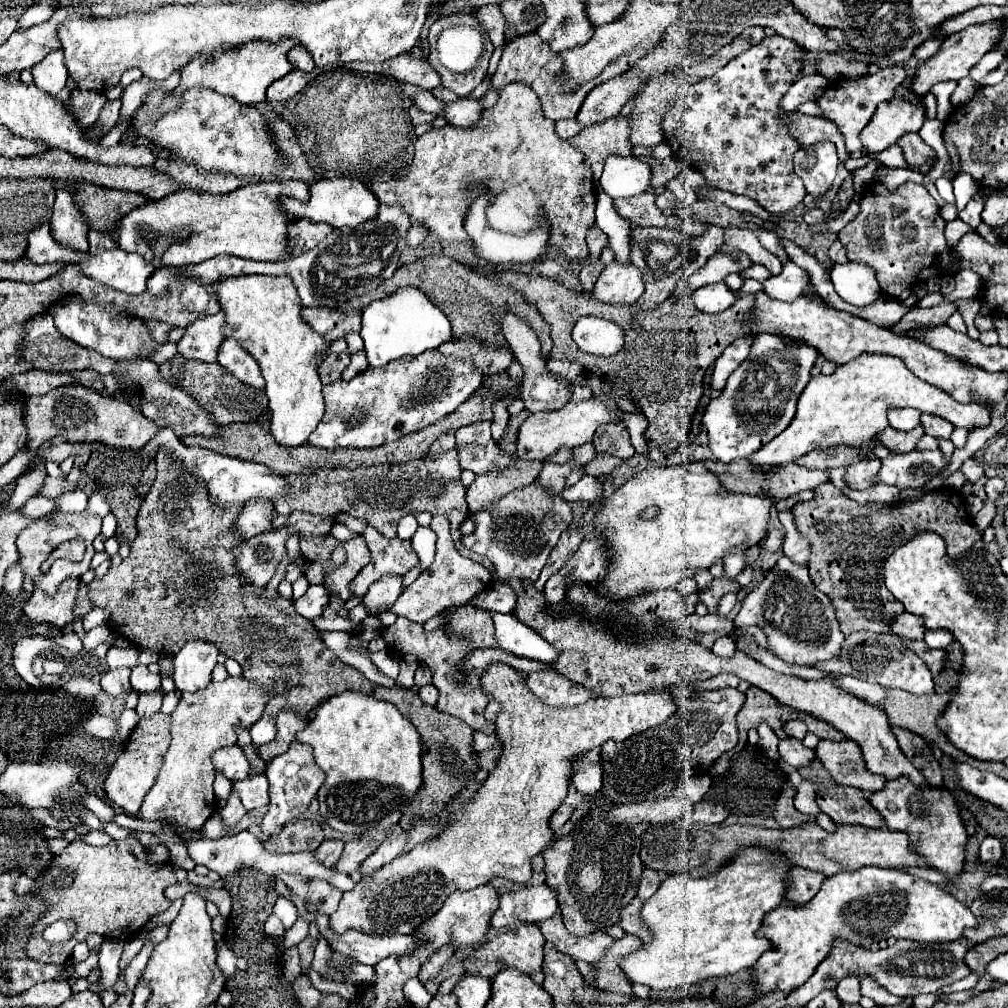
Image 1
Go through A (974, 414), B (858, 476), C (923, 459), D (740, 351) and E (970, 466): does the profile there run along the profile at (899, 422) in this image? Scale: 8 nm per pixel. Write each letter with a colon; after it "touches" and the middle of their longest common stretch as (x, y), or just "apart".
A: touches (899, 407)
B: apart
C: apart
D: apart
E: apart

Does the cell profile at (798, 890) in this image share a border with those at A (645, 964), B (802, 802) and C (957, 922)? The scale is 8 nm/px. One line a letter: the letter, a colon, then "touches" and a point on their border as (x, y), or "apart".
A: touches (784, 880)
B: apart
C: touches (815, 893)

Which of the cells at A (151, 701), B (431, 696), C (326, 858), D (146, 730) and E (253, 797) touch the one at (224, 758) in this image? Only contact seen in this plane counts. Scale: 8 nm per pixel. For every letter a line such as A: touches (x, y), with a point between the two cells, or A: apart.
A: apart
B: apart
C: apart
D: apart
E: touches (240, 778)

